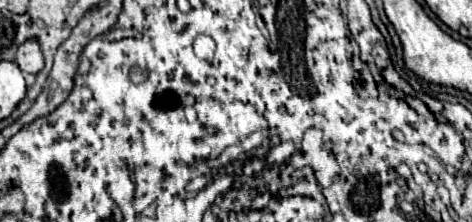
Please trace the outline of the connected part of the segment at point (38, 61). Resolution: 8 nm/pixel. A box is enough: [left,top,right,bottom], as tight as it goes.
[16,41,44,73]

